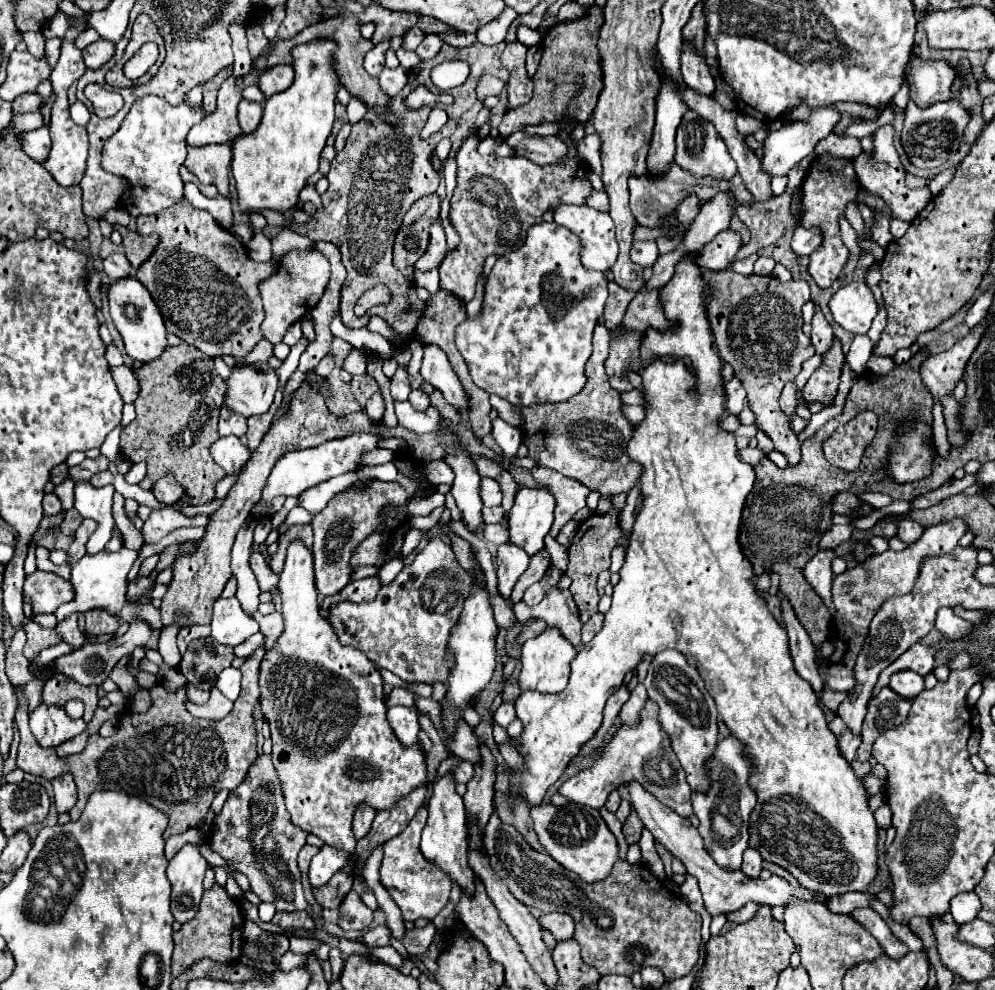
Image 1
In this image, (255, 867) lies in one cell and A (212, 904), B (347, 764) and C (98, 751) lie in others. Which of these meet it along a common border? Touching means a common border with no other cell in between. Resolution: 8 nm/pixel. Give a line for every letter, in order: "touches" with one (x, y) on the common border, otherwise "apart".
A: apart
B: touches (284, 797)
C: touches (246, 775)

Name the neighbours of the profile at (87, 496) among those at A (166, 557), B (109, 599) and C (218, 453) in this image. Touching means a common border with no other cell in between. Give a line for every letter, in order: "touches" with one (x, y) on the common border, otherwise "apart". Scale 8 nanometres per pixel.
A: apart
B: touches (96, 552)
C: apart

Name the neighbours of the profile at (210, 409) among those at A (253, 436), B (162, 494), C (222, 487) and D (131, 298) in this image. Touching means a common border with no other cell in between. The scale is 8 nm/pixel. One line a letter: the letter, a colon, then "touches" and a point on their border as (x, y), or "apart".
A: apart
B: touches (175, 481)
C: touches (215, 486)
D: touches (157, 356)

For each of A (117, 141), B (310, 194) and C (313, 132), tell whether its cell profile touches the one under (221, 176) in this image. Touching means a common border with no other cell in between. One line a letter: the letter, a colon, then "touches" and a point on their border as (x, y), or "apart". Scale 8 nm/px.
A: touches (186, 154)
B: apart
C: touches (231, 158)

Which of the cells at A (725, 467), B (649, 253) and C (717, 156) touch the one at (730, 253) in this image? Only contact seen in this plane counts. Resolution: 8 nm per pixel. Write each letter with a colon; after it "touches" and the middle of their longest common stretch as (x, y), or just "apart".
A: touches (699, 262)
B: apart
C: apart

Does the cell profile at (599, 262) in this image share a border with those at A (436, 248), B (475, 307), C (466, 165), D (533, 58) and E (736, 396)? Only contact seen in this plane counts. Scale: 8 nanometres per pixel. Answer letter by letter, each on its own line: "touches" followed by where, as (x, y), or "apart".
A: apart
B: apart
C: touches (569, 203)
D: apart
E: apart

